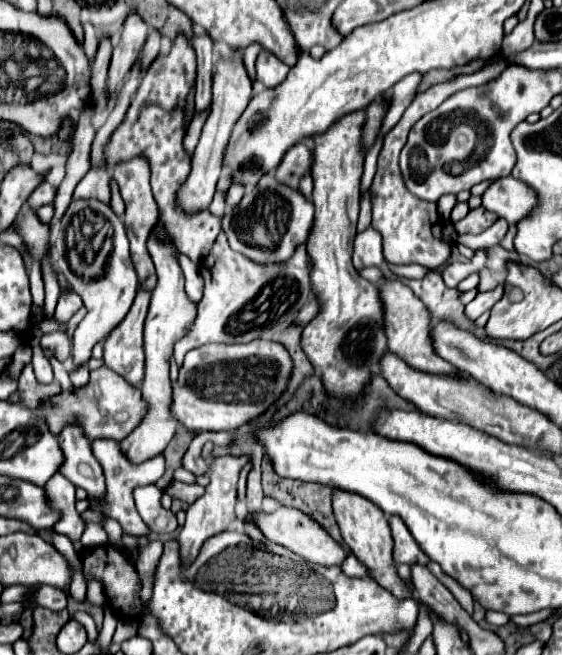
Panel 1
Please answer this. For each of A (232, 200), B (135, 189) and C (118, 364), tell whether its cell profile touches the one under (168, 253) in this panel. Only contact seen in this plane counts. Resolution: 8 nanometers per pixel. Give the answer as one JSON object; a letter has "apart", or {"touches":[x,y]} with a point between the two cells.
{"A":"apart","B":{"touches":[147,247]},"C":{"touches":[143,335]}}

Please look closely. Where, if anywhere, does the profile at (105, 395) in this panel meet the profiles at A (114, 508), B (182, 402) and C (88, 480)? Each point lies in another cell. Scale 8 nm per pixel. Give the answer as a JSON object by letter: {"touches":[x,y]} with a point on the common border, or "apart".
{"A":{"touches":[106,438]},"B":"apart","C":{"touches":[76,425]}}

